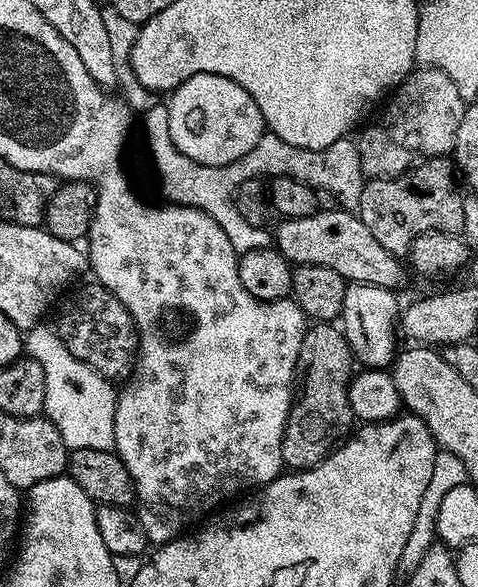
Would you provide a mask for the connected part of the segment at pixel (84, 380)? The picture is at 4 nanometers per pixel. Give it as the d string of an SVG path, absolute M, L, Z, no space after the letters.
M39 325L25 332L24 351L29 358L44 365L45 418L60 429L60 437L72 441L80 449L109 451L114 446L116 429L116 387L105 375L92 369L84 361L68 353L68 345L60 341L57 331L50 325Z

